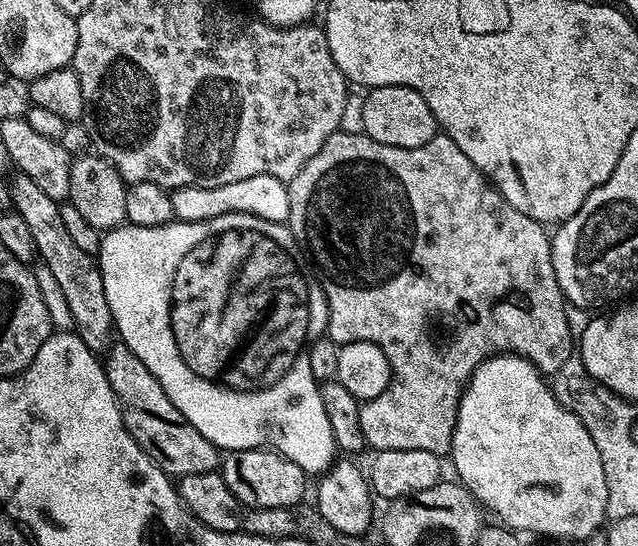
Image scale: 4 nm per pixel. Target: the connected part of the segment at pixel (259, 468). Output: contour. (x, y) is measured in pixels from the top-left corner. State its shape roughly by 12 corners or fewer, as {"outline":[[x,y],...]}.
{"outline":[[266,447],[234,449],[221,478],[245,509],[302,504],[307,474]]}

